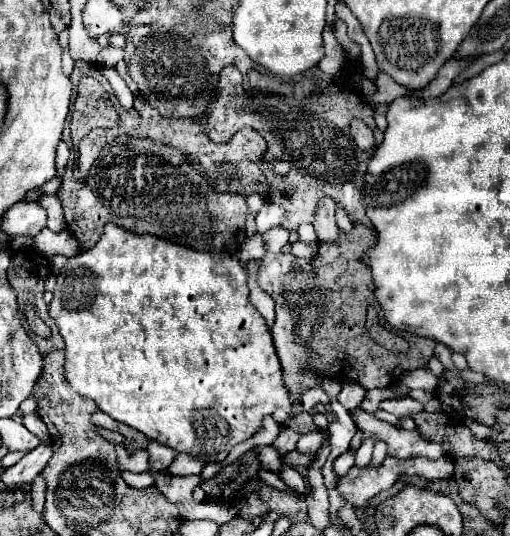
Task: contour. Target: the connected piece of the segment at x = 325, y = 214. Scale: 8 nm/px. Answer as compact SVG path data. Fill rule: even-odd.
M329 198L321 200L313 226L319 234L319 240L335 244L335 240L339 238L339 226L335 222L335 202L333 200L329 200Z

